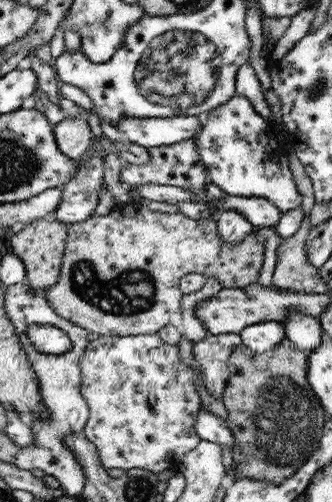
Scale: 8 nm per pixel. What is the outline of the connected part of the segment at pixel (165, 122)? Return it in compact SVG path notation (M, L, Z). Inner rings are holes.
M204 115L172 116L165 118L123 117L116 128L132 143L142 147L172 145L194 138L202 129Z

